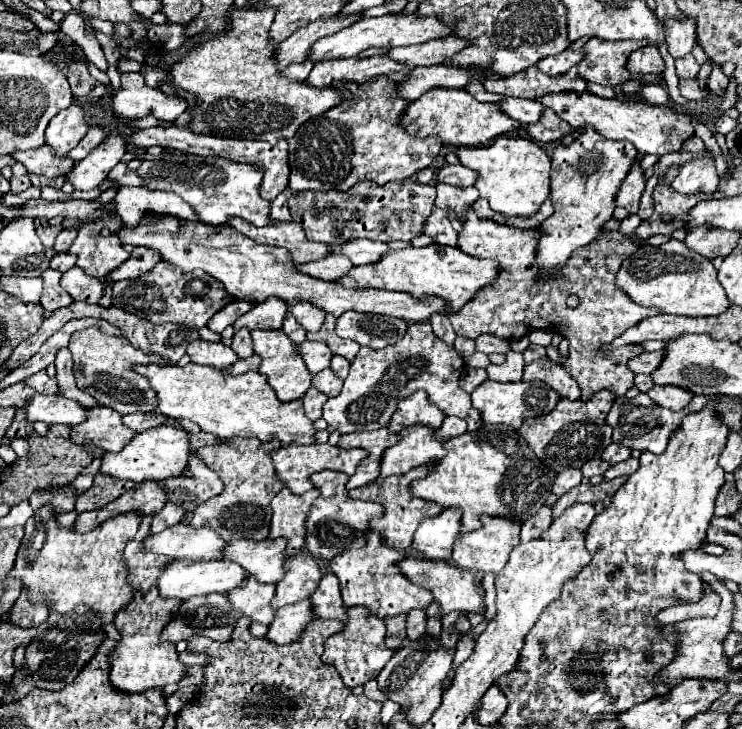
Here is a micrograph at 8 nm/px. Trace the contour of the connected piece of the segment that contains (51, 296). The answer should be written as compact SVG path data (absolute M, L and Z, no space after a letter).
M44 270L42 272L42 278L44 278L44 292L42 292L42 298L40 298L40 304L46 308L46 310L58 310L62 306L68 306L72 304L72 296L68 296L68 292L64 292L64 288L60 286L60 278L62 278L62 272L58 270Z

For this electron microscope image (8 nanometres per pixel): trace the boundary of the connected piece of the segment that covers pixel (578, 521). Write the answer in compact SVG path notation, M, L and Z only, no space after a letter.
M574 504L570 508L566 508L564 514L560 518L556 518L556 522L552 522L552 526L544 534L544 538L560 540L568 528L578 528L580 532L586 532L594 514L596 512L594 512L592 504Z

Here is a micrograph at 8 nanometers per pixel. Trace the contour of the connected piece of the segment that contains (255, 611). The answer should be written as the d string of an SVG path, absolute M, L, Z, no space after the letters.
M248 578L244 580L244 584L240 584L240 588L236 588L236 592L226 592L226 596L230 604L244 616L268 626L274 618L274 610L270 608L274 590L274 584L264 584L256 578Z

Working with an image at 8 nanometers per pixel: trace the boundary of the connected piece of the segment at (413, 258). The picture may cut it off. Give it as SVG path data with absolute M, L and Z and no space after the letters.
M428 244L422 248L406 246L402 250L388 250L388 256L380 264L354 266L348 276L342 276L338 282L344 288L382 288L382 290L400 290L410 292L412 296L434 294L452 302L450 310L460 310L476 290L486 284L492 284L498 276L498 262L472 258L466 252L454 246Z

